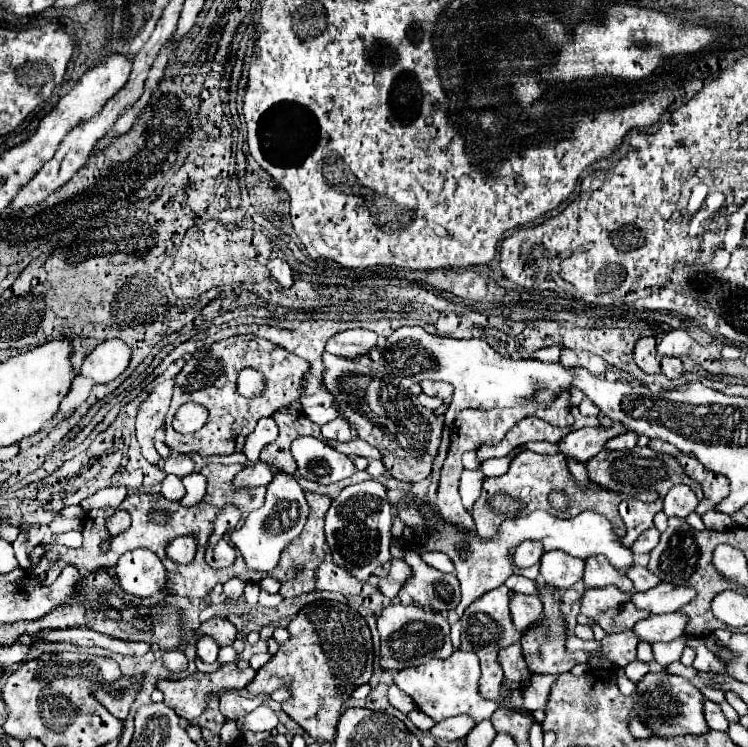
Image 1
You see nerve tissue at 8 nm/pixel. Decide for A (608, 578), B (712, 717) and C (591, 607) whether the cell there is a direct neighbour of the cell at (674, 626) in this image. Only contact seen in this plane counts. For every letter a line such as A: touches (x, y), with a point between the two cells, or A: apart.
A: apart
B: apart
C: touches (640, 621)

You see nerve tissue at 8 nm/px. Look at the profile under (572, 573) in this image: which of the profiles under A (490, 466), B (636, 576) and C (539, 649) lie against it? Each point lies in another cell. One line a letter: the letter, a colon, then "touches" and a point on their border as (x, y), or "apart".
A: apart
B: apart
C: touches (549, 585)

